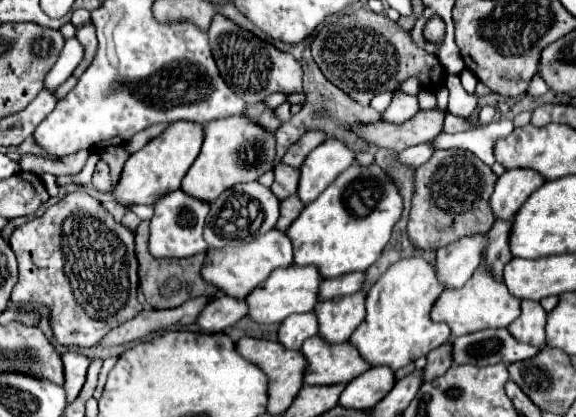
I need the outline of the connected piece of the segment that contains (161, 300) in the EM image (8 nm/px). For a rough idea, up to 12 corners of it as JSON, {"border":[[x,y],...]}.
{"border":[[149,222],[135,232],[141,290],[157,310],[211,296],[199,274],[205,254],[157,260]]}

